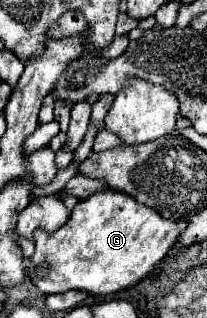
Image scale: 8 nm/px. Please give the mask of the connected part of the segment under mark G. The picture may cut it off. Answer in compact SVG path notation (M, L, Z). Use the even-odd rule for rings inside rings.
M106 189L80 201L72 209L68 223L58 231L46 233L38 229L34 233L36 251L26 271L44 295L78 289L92 297L108 297L148 277L186 227L186 221L174 223L164 219L134 197Z

